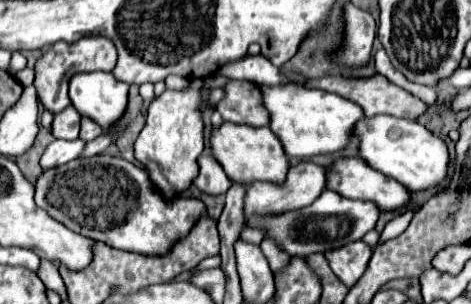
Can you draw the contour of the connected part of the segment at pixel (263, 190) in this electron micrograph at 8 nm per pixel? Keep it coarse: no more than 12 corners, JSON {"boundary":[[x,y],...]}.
{"boundary":[[302,161],[284,185],[252,183],[244,215],[310,205],[326,189],[326,167]]}

